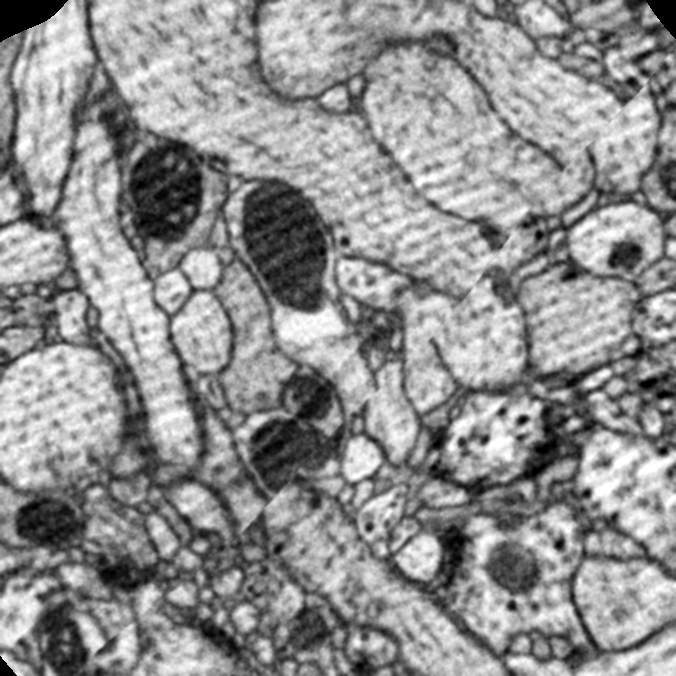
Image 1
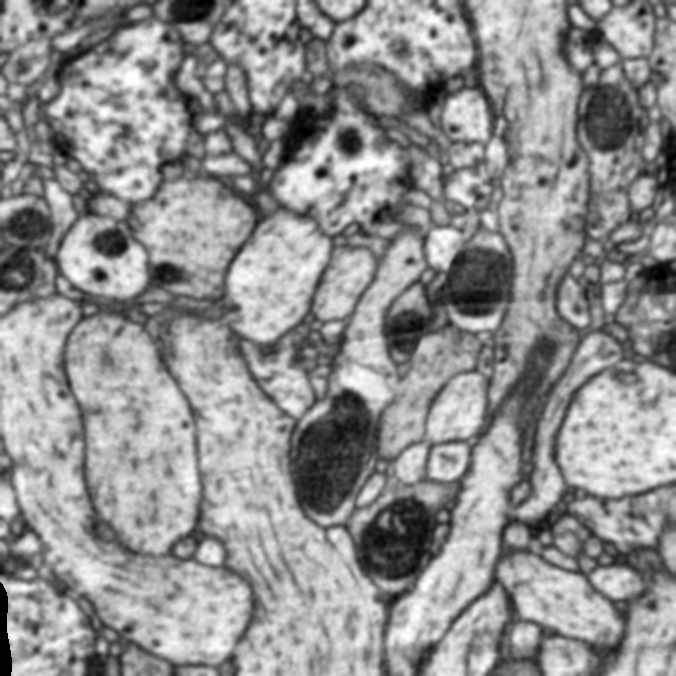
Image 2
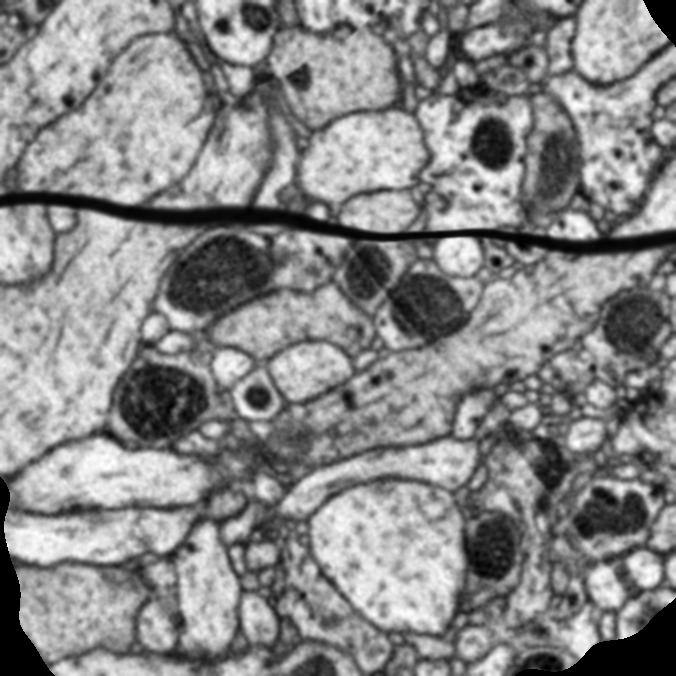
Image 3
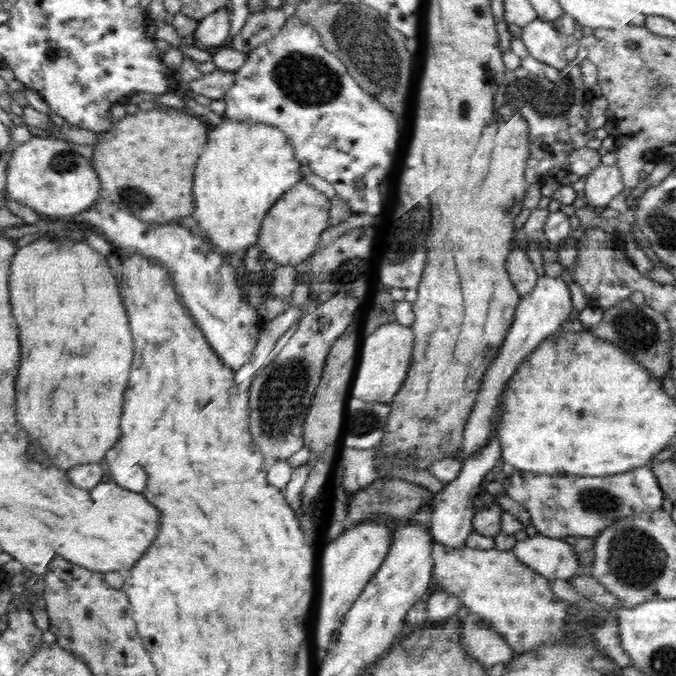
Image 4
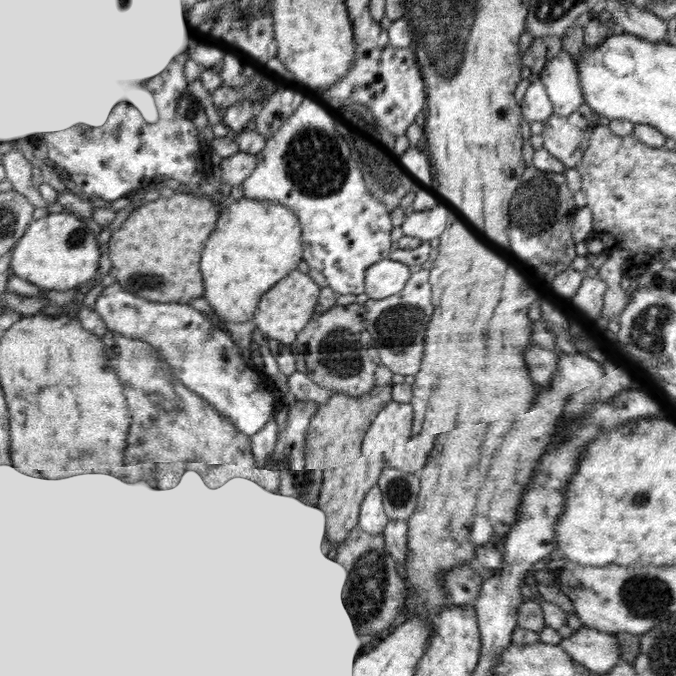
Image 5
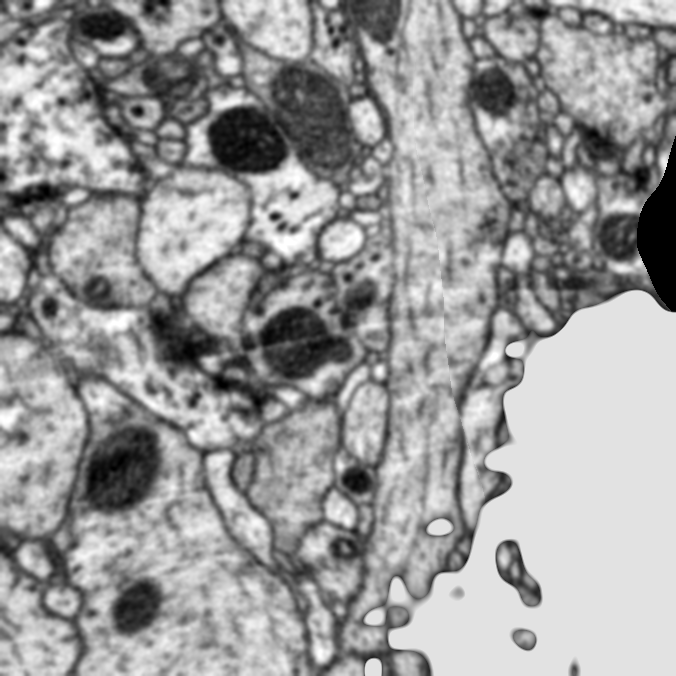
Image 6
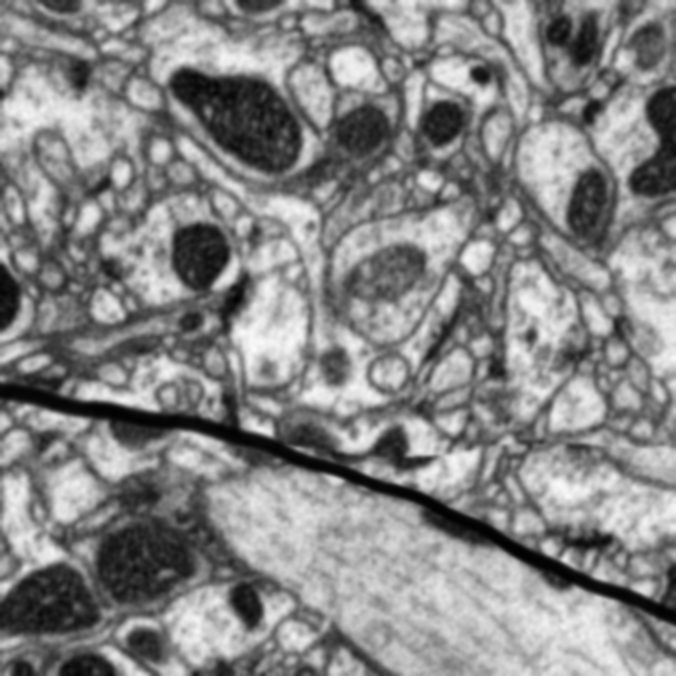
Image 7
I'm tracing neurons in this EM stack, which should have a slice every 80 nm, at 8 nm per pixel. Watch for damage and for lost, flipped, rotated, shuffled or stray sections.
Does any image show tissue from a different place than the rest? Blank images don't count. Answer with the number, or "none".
7

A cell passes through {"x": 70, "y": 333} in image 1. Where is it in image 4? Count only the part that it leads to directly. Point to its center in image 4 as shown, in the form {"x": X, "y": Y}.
{"x": 541, "y": 314}

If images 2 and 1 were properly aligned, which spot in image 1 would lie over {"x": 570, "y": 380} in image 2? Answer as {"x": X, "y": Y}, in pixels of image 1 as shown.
{"x": 130, "y": 425}

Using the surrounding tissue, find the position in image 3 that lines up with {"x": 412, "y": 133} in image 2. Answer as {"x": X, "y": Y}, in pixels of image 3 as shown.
{"x": 531, "y": 195}

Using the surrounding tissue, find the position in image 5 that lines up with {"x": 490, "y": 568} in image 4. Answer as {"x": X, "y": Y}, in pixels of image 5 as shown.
{"x": 535, "y": 659}

